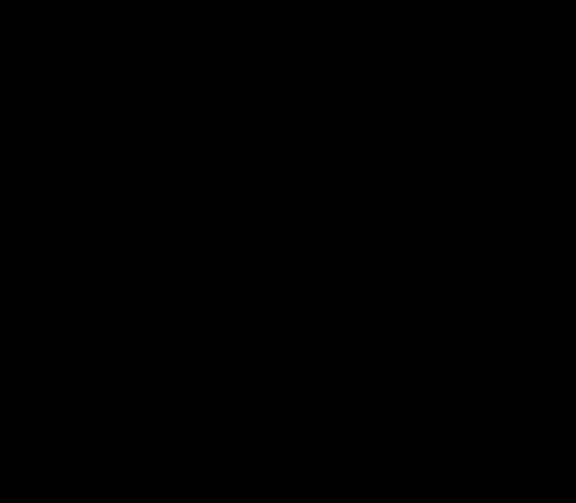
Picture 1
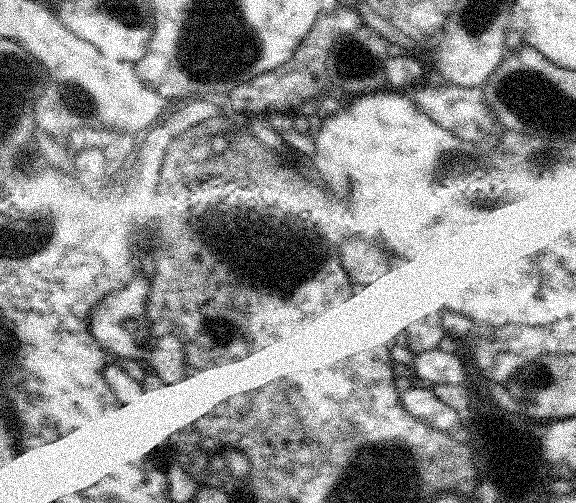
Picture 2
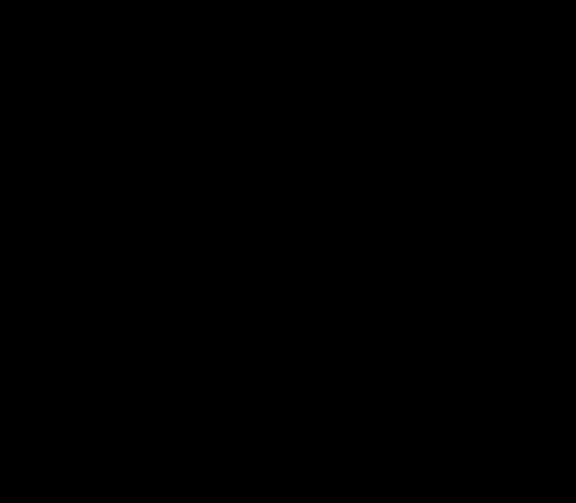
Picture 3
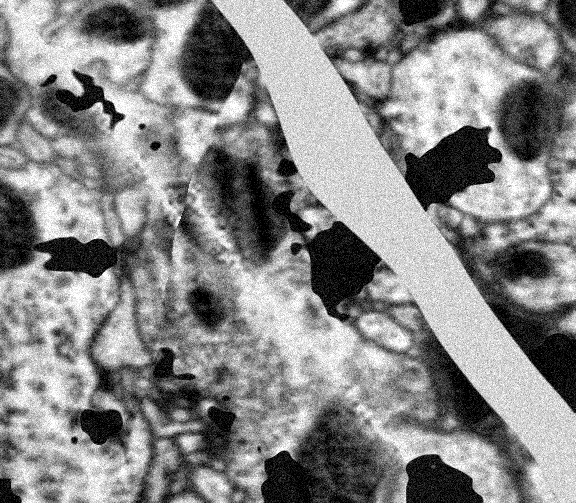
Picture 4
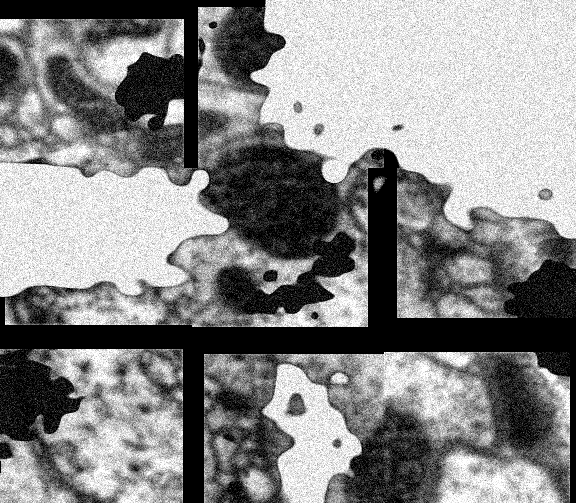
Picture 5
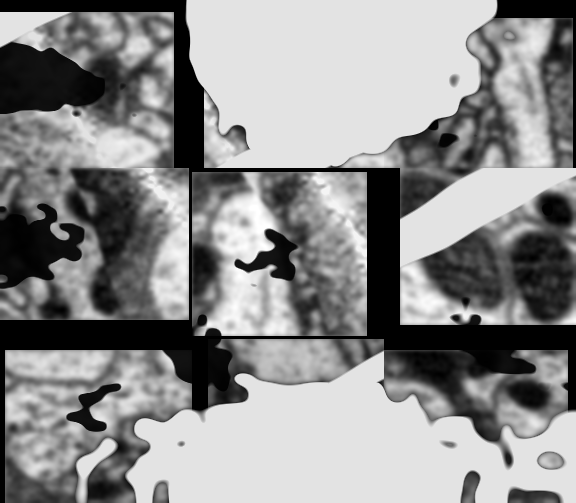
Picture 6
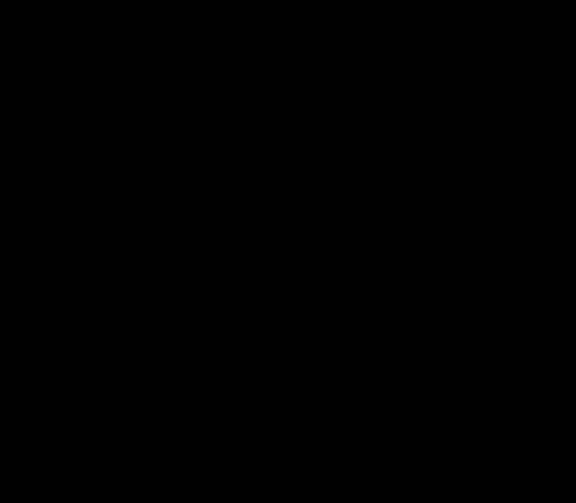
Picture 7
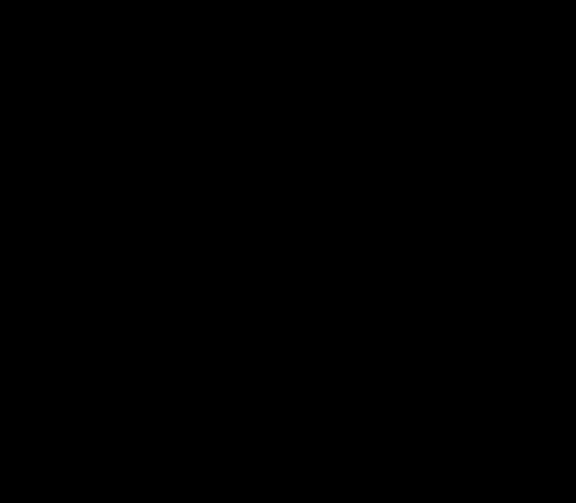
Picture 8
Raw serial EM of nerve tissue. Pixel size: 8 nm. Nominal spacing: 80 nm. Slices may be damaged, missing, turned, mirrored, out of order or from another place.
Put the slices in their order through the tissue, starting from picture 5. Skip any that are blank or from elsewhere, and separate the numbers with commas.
5, 4, 2, 6

